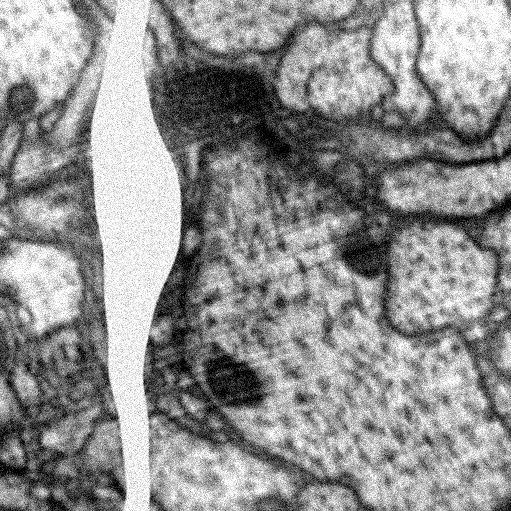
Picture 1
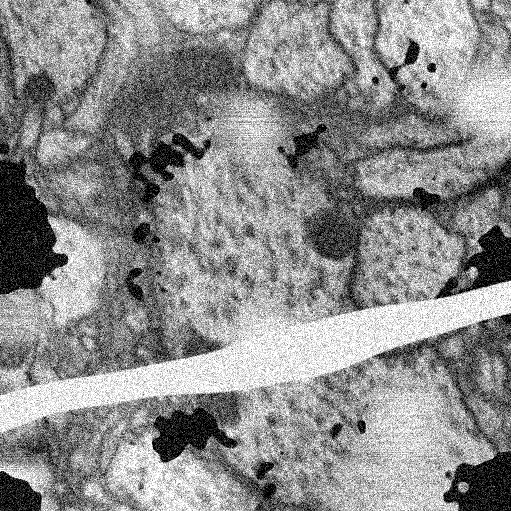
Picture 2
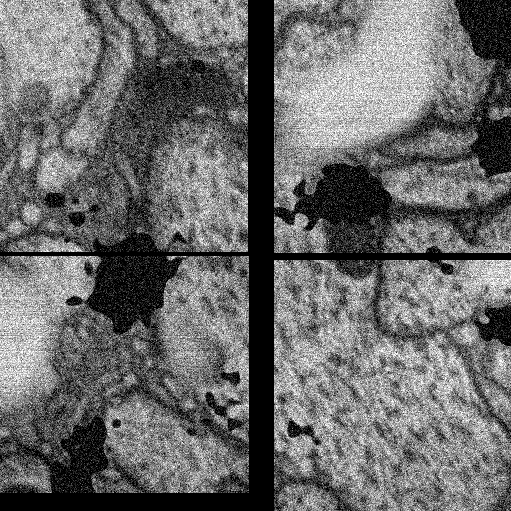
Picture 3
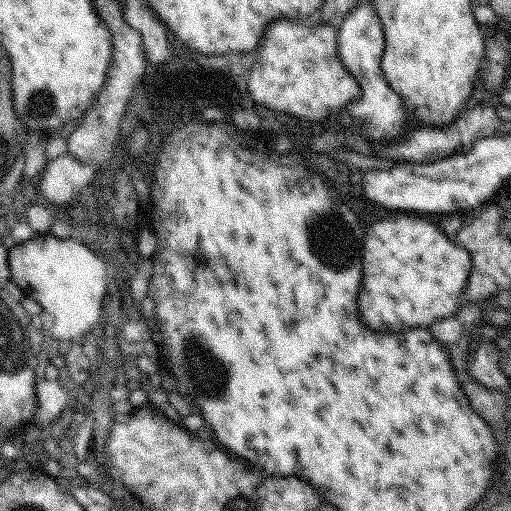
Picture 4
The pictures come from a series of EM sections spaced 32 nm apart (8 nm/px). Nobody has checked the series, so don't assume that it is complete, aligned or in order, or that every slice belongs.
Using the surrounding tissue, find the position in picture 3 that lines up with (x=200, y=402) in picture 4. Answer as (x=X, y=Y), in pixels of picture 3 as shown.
(x=193, y=384)

